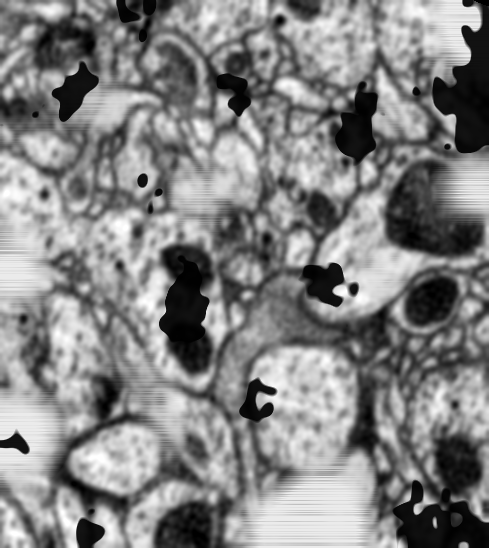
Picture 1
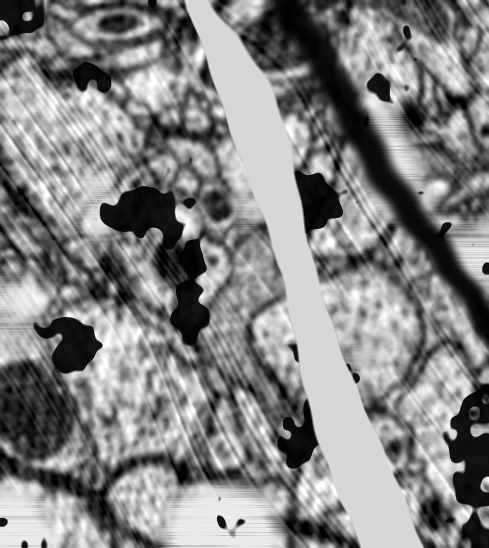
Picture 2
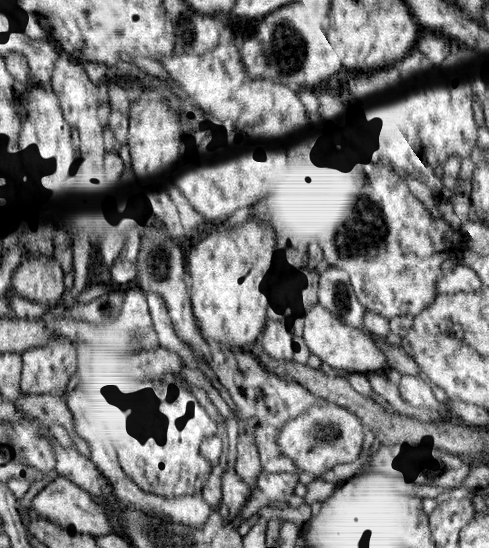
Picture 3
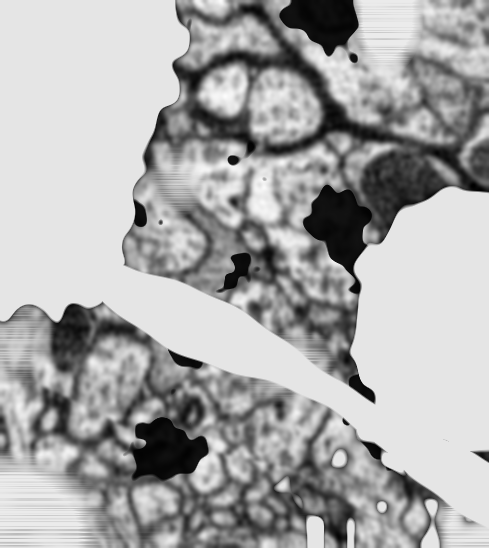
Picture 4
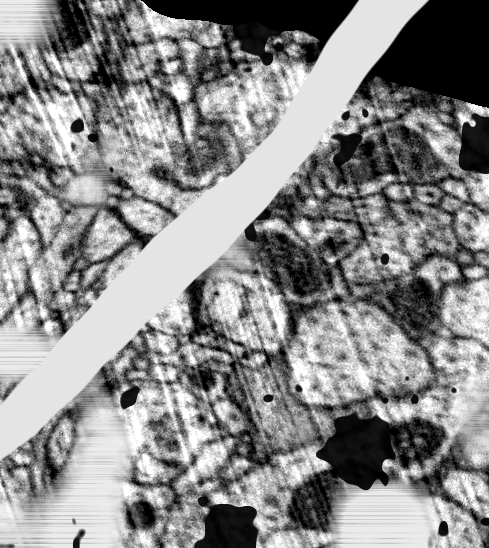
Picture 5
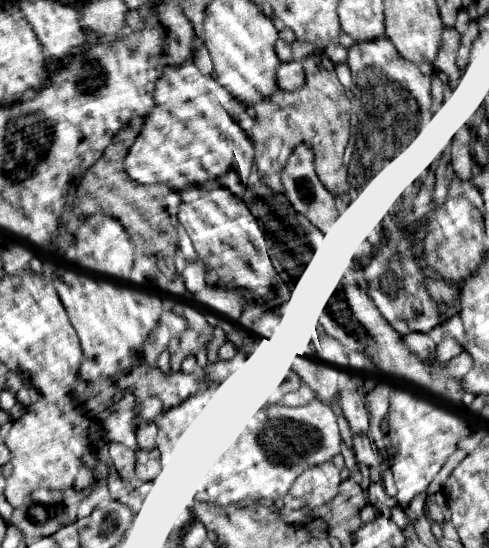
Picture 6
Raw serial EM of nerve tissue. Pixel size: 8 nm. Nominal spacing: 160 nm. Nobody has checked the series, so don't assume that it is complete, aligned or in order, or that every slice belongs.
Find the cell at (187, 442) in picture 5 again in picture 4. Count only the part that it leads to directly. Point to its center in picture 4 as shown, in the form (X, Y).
(284, 425)

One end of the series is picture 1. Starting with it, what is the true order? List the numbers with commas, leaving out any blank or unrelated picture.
1, 3, 2, 4, 6, 5

